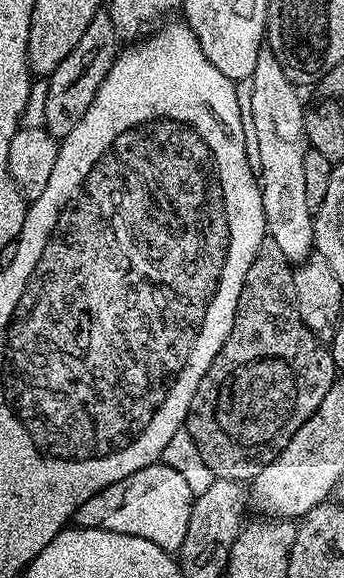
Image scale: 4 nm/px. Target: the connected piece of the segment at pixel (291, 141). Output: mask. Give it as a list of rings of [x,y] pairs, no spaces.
[[[264,47],[260,51],[260,55],[256,59],[256,71],[250,77],[252,81],[252,120],[257,134],[257,142],[260,143],[260,163],[257,165],[257,172],[260,174],[260,208],[264,211],[264,219],[266,220],[266,232],[272,239],[276,239],[276,243],[280,246],[280,251],[284,251],[291,263],[301,263],[310,256],[314,249],[314,213],[308,207],[308,198],[304,192],[304,155],[307,151],[306,132],[304,131],[304,119],[306,118],[304,112],[304,104],[298,98],[299,90],[296,88],[294,82],[288,79],[288,75],[284,75],[284,67],[280,67],[280,63],[276,59],[276,55],[269,47]]]

